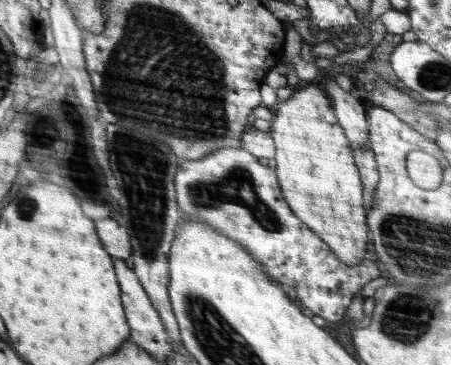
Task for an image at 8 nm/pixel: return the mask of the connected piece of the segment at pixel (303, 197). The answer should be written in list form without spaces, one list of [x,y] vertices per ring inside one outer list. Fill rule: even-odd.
[[[316,83],[296,87],[287,101],[280,103],[271,119],[270,134],[277,147],[274,155],[279,177],[283,177],[283,193],[291,201],[291,209],[347,261],[347,266],[357,266],[363,261],[367,249],[367,225],[363,207],[363,187],[359,179],[354,150],[345,139],[343,129],[337,125],[331,103],[323,89]]]

